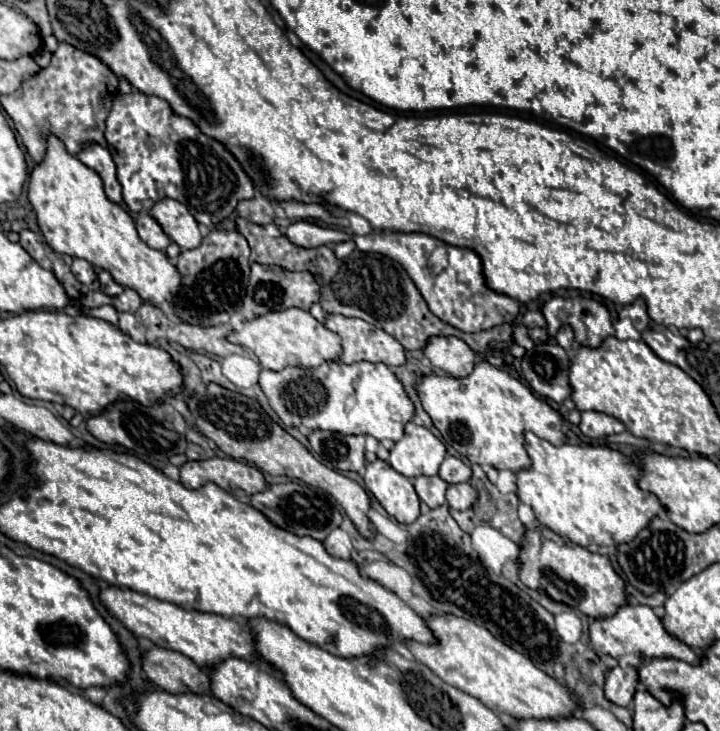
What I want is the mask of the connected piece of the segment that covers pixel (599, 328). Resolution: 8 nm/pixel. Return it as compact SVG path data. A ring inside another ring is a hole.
M552 298L544 304L542 314L546 322L560 320L562 324L570 324L576 332L578 344L584 346L596 348L606 336L614 334L610 312L604 304L592 298Z

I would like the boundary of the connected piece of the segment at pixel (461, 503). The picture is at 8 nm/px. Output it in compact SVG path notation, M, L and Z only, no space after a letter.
M452 484L446 492L446 502L454 510L468 510L476 498L478 494L470 484Z

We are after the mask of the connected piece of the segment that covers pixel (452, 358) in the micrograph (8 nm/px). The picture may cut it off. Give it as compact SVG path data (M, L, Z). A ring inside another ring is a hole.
M454 336L432 338L424 348L424 356L434 368L456 378L468 376L476 364L476 354L470 350L470 346Z

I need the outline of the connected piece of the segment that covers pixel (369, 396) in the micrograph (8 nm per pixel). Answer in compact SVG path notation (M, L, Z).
M324 362L318 368L284 368L280 372L262 370L258 380L262 392L268 396L272 410L286 426L304 426L308 430L330 430L340 434L370 434L378 440L400 440L404 436L404 424L414 416L414 402L406 396L402 382L396 374L380 362L358 362L358 364L340 364Z

